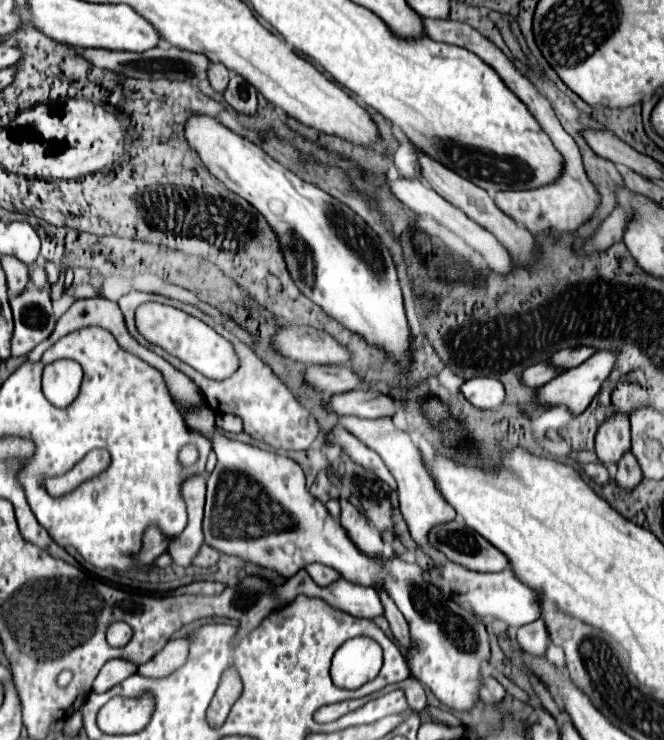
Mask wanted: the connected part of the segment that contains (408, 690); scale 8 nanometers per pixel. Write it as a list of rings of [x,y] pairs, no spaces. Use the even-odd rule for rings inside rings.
[[[406,678],[406,680],[398,682],[398,684],[390,684],[390,686],[386,686],[386,688],[382,690],[382,694],[390,692],[390,690],[402,690],[402,692],[406,694],[406,702],[408,702],[410,708],[424,708],[424,706],[426,706],[424,688],[422,688],[422,684],[416,682],[416,680]]]

